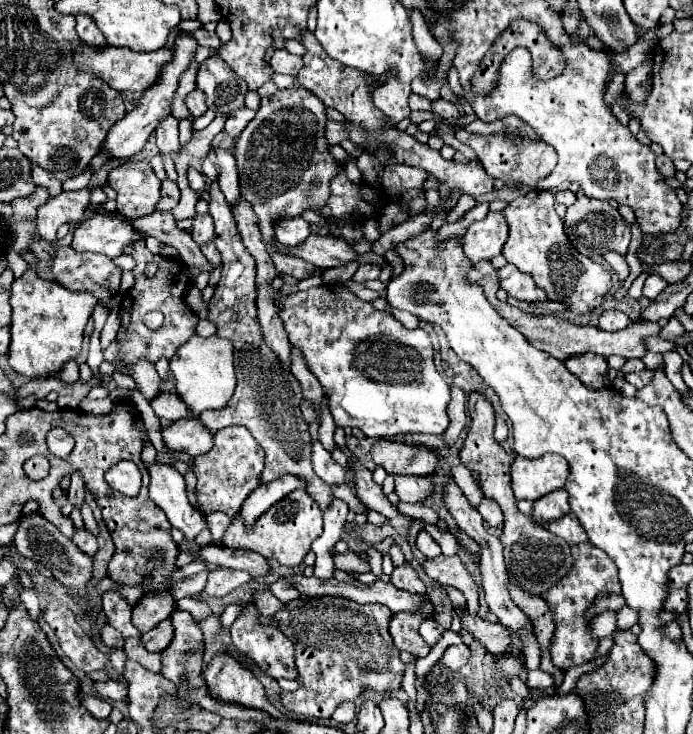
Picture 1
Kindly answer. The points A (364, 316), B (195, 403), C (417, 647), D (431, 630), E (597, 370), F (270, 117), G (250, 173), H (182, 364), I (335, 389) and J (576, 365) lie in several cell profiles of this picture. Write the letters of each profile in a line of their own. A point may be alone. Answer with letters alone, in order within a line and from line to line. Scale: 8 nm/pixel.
A I
B H
C
D
E J
F G

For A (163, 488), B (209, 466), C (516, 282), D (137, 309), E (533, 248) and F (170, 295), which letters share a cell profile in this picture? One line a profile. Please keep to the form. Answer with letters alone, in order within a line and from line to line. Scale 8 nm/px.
A
B
C
D F
E

